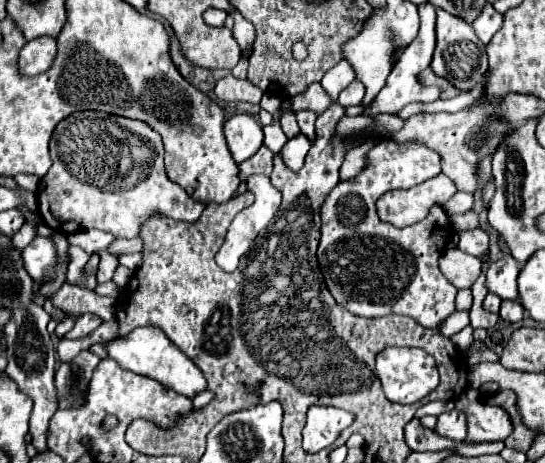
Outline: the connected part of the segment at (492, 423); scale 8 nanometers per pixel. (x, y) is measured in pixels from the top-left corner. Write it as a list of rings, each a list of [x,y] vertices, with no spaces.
[[[467,389],[463,396],[457,397],[455,409],[467,415],[465,443],[505,441],[513,431],[509,415],[501,407],[481,403],[478,390]]]

